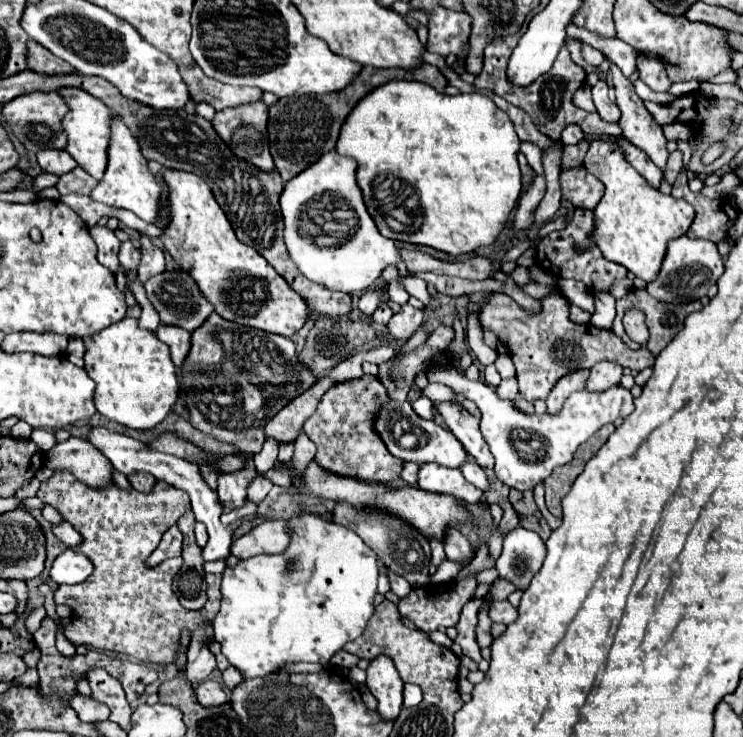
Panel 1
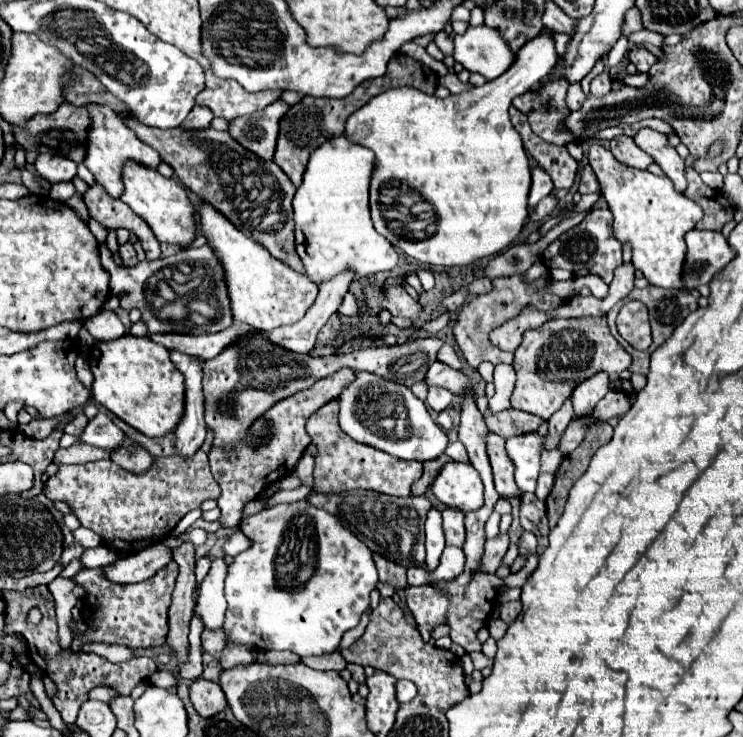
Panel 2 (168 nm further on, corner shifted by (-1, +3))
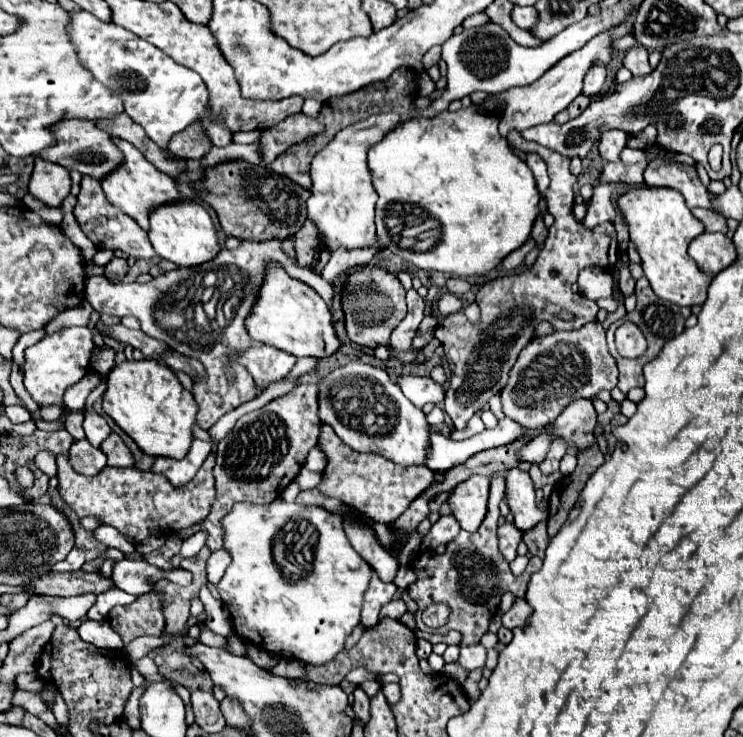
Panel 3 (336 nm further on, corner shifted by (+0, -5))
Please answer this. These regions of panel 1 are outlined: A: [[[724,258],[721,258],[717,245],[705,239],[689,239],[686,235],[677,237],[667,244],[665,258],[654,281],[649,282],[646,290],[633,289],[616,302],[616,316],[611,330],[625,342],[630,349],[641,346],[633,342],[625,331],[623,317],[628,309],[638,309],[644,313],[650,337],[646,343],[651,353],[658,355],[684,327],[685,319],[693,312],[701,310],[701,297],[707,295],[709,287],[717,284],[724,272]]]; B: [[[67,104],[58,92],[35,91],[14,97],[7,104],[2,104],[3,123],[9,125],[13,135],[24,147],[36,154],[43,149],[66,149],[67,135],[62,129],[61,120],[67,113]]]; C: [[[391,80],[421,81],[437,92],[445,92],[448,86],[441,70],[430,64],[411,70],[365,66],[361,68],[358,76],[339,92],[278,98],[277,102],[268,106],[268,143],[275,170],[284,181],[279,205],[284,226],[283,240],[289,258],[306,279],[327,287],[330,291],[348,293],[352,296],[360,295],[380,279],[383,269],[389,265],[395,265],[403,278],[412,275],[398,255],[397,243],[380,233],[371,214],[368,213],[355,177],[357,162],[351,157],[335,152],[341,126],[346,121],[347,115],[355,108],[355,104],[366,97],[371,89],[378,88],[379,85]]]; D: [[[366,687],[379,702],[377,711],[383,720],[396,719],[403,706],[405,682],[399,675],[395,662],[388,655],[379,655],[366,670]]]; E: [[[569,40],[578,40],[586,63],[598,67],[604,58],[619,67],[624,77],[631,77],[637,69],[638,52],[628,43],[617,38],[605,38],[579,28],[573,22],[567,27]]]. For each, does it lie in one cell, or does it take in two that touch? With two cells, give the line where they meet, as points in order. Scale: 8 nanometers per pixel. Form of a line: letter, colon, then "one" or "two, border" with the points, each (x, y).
A: two, border (646, 289), (658, 300), (668, 303), (680, 304), (691, 300), (699, 300)
B: one
C: two, border (334, 150), (331, 149), (325, 152), (313, 163), (284, 182)
D: one
E: two, border (579, 41), (582, 40), (596, 48), (604, 57)

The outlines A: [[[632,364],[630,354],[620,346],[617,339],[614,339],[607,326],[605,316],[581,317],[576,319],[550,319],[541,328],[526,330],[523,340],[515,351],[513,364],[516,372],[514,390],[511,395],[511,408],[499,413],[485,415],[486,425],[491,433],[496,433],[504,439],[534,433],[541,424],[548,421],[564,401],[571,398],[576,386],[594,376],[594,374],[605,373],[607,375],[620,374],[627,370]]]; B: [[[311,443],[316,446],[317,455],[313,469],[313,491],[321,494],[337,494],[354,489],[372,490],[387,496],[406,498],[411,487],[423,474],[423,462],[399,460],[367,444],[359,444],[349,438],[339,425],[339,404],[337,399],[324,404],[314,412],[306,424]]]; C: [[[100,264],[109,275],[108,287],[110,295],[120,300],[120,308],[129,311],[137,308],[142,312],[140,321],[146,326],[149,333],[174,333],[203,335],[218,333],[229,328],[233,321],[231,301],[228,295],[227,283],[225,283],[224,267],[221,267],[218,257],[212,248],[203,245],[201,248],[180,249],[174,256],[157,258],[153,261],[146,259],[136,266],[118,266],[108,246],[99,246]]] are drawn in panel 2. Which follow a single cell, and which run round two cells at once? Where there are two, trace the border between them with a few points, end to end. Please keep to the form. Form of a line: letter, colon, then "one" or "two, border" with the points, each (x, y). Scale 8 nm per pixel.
A: two, border (511, 408), (532, 413), (545, 420)
B: one
C: one

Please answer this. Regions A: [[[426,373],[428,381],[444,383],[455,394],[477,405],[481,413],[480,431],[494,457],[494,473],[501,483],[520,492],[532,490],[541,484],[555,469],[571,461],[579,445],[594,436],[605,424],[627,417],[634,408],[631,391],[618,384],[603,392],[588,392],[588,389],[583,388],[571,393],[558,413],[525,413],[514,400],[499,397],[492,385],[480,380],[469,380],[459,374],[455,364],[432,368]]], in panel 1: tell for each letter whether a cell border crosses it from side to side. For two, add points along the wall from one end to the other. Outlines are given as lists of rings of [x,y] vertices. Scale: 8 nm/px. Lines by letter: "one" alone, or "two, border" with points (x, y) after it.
A: one

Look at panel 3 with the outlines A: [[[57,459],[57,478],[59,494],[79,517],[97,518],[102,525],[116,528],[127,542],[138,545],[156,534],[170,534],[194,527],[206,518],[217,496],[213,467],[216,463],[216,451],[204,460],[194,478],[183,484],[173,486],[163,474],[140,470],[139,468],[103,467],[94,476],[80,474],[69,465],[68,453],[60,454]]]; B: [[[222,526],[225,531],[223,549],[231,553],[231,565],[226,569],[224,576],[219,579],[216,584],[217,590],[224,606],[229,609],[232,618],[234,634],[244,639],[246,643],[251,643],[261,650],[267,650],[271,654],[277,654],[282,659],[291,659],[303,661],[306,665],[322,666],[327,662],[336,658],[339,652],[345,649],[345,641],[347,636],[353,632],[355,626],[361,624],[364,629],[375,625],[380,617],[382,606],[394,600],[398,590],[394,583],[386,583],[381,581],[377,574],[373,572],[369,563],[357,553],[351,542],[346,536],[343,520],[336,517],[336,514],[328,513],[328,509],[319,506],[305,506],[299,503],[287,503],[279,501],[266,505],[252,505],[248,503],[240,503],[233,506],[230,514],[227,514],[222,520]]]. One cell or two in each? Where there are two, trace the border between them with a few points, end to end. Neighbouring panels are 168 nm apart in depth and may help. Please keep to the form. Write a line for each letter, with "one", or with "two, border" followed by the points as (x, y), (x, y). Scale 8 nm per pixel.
A: one
B: two, border (373, 572), (363, 596), (360, 623)

